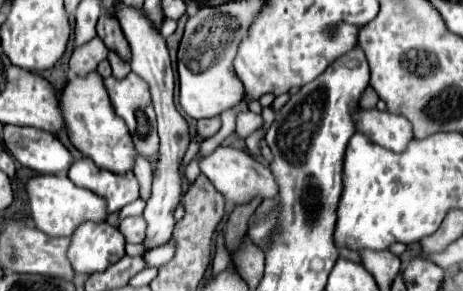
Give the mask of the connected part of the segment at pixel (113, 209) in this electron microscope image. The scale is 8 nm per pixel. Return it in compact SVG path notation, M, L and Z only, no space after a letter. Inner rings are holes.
M80 159L74 161L74 165L68 171L68 177L96 195L106 199L108 213L118 213L124 205L136 201L140 197L138 193L138 181L134 175L112 175L106 169L96 167L92 159Z

